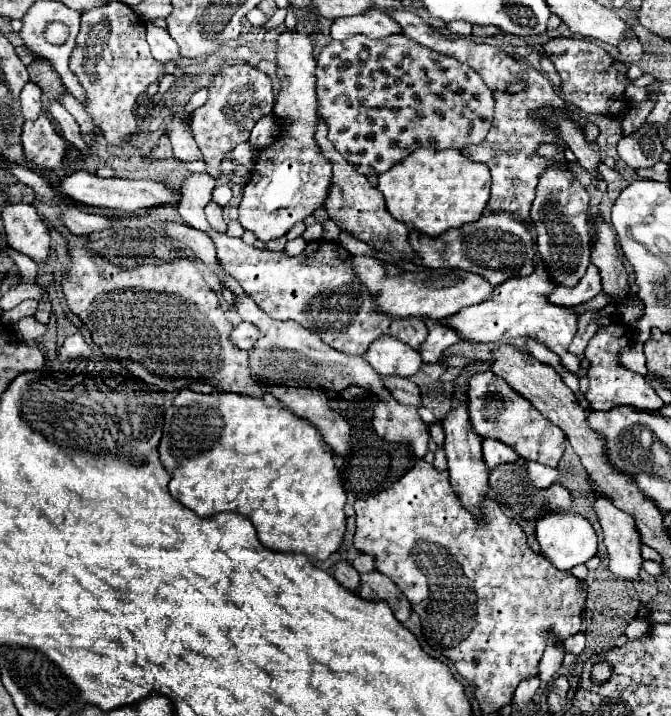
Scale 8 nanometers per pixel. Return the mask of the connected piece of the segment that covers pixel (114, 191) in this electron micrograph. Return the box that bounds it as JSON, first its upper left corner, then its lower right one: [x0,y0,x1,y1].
[60,172,176,214]

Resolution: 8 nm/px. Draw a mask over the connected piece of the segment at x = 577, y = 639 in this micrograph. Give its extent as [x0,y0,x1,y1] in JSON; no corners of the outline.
[562,632,584,656]

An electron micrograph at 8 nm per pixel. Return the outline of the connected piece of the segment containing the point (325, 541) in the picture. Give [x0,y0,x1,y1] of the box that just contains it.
[158,388,346,560]

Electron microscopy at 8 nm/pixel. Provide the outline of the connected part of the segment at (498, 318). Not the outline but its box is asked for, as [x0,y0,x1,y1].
[442,258,580,350]

